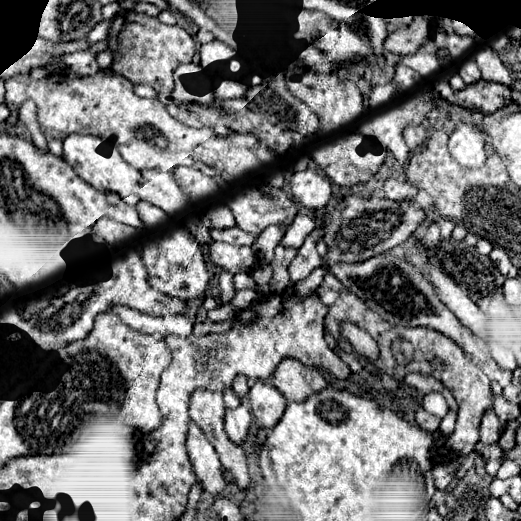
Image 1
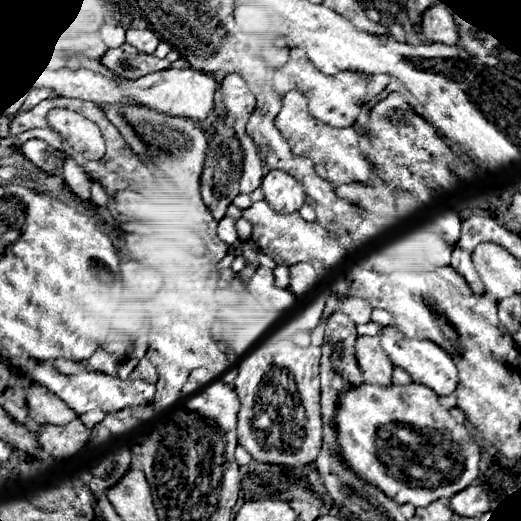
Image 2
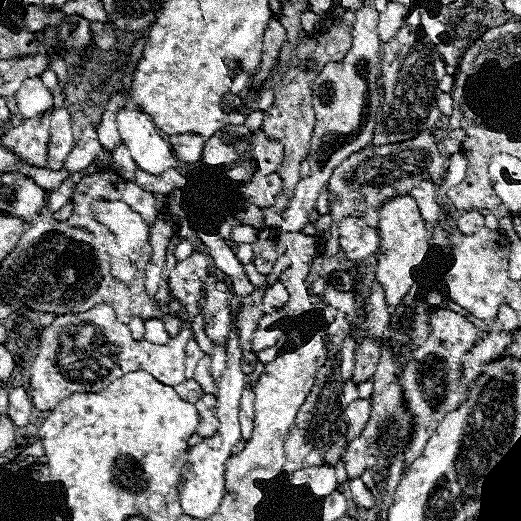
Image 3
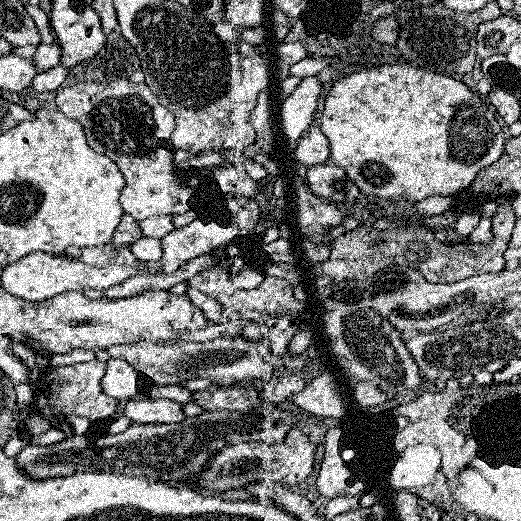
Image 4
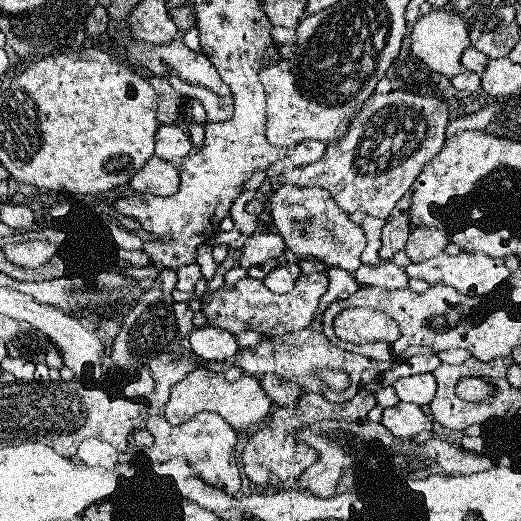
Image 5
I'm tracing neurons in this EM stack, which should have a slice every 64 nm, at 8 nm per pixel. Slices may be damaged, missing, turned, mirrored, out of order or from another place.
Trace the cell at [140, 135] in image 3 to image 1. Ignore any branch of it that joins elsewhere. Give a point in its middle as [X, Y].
[238, 421]

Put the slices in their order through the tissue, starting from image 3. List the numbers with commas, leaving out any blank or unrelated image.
3, 4, 1, 5, 2

